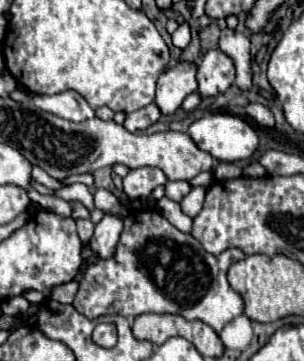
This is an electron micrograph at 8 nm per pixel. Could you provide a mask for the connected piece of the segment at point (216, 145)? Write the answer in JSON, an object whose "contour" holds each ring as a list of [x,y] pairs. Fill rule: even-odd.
{"contour":[[[211,113],[189,125],[191,139],[217,161],[247,161],[259,147],[255,129],[241,117]]]}

